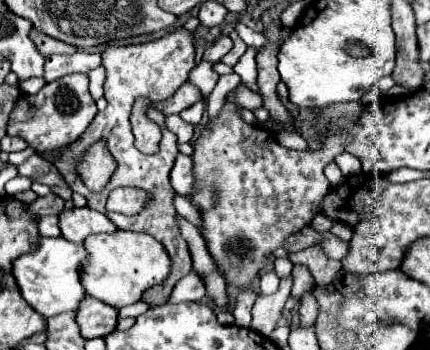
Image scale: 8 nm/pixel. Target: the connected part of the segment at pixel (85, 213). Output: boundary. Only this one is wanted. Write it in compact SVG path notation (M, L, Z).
M85 206L85 208L63 210L59 214L59 230L61 230L61 236L65 240L81 244L91 234L115 232L117 228L101 212L95 212L95 210Z

